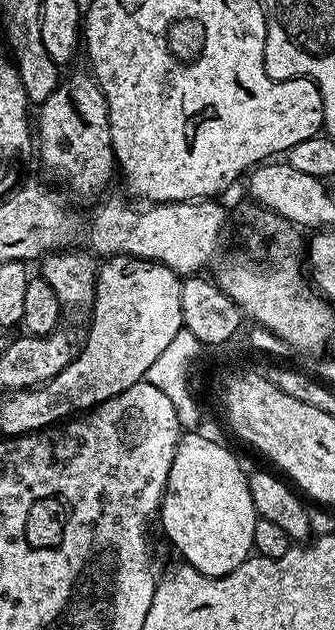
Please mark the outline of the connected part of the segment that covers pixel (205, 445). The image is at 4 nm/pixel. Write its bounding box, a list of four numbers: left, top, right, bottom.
[158,429,257,575]

